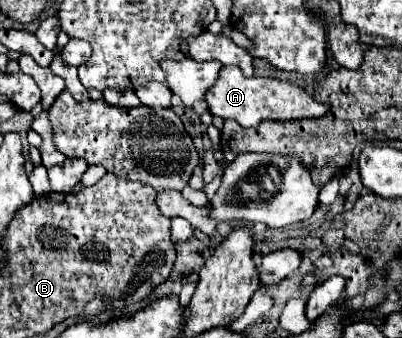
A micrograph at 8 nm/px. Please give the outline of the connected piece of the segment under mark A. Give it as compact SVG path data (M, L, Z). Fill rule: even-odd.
M223 67L219 73L219 83L207 91L207 105L213 115L223 119L235 119L243 127L255 127L259 121L289 121L289 119L305 119L305 117L321 117L329 111L327 103L315 101L301 87L269 77L251 77L247 79L239 67Z

